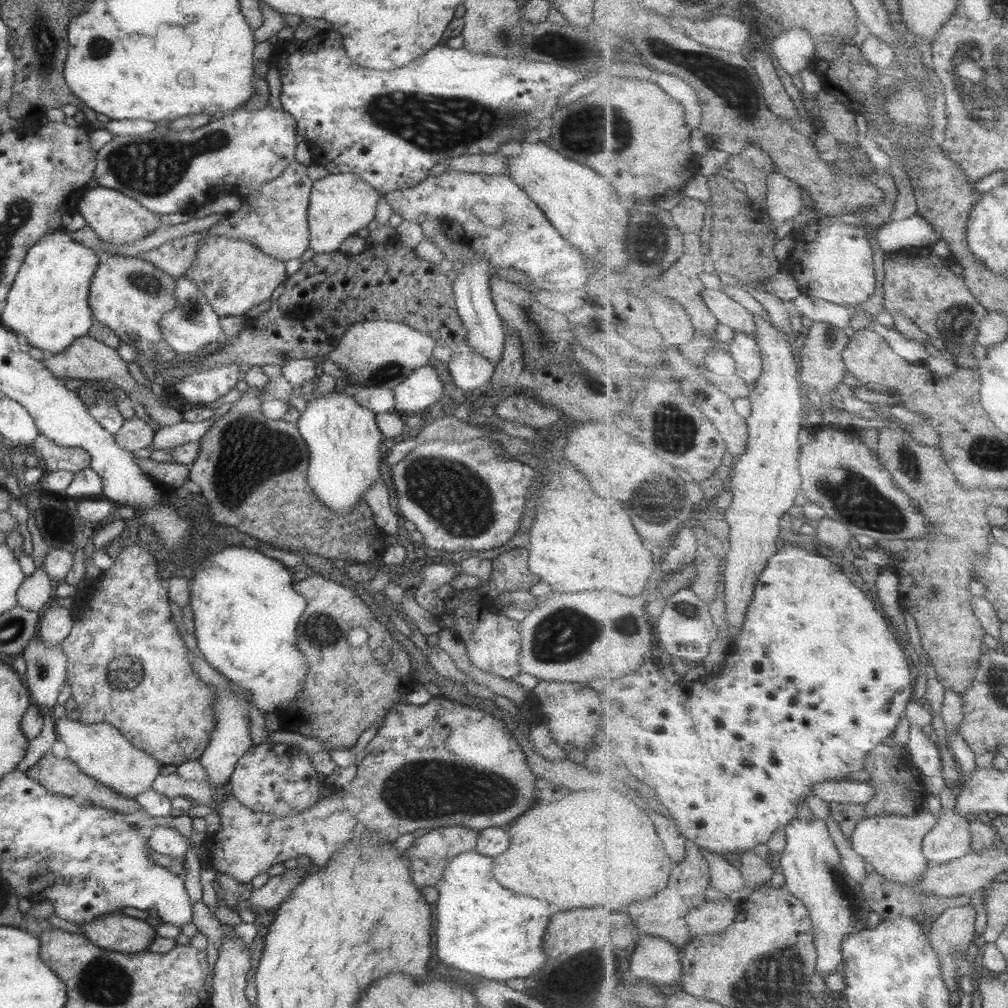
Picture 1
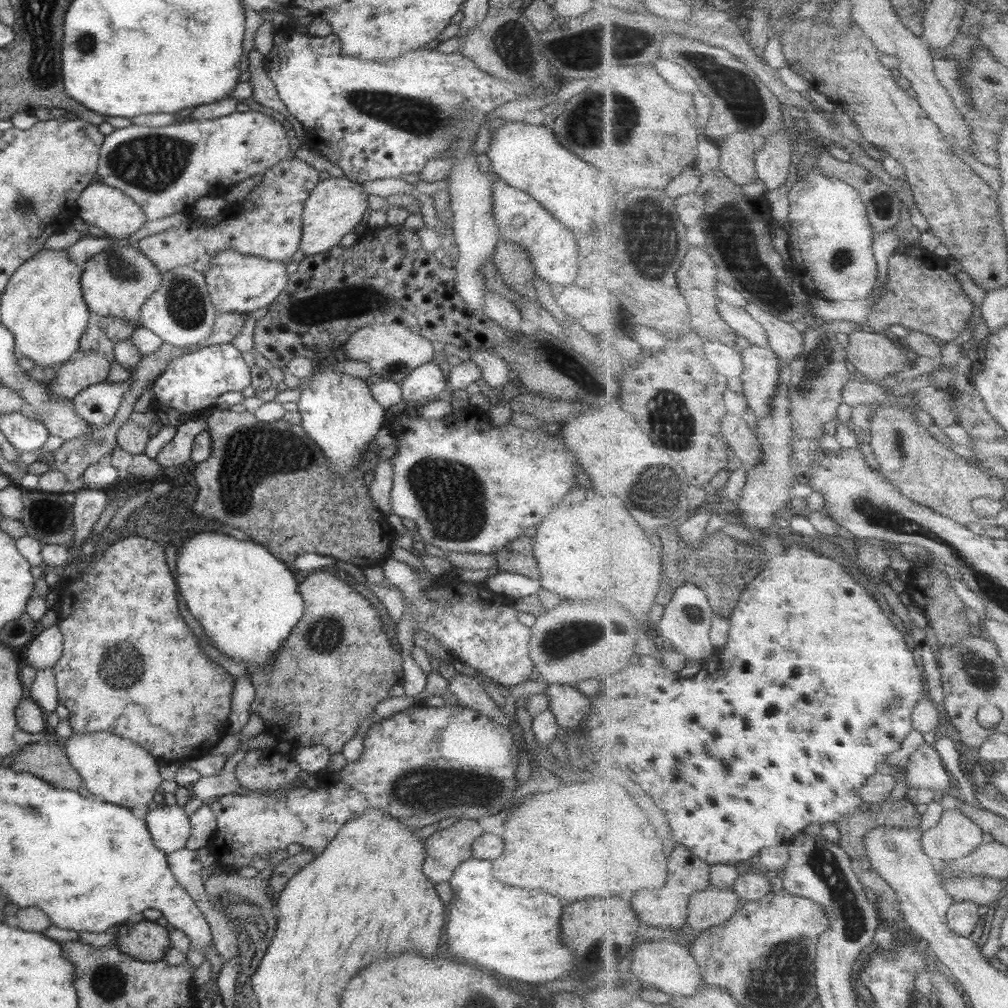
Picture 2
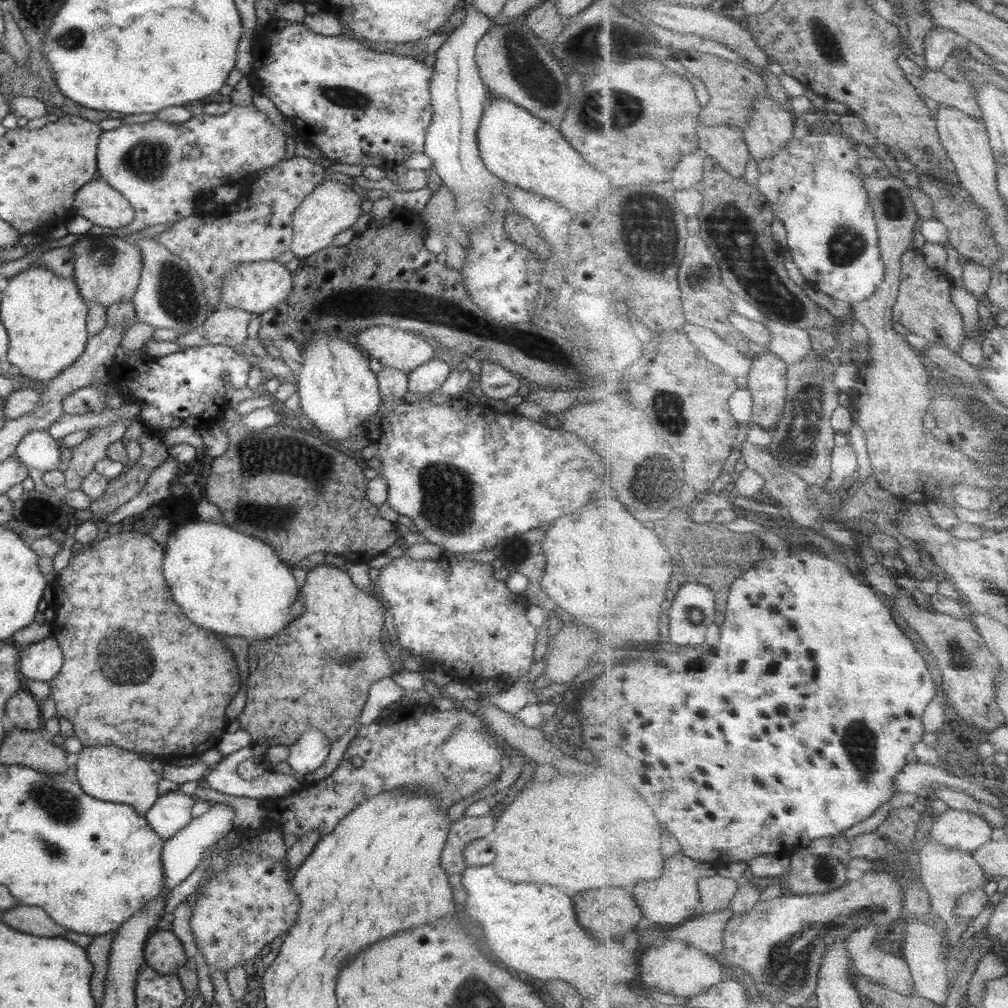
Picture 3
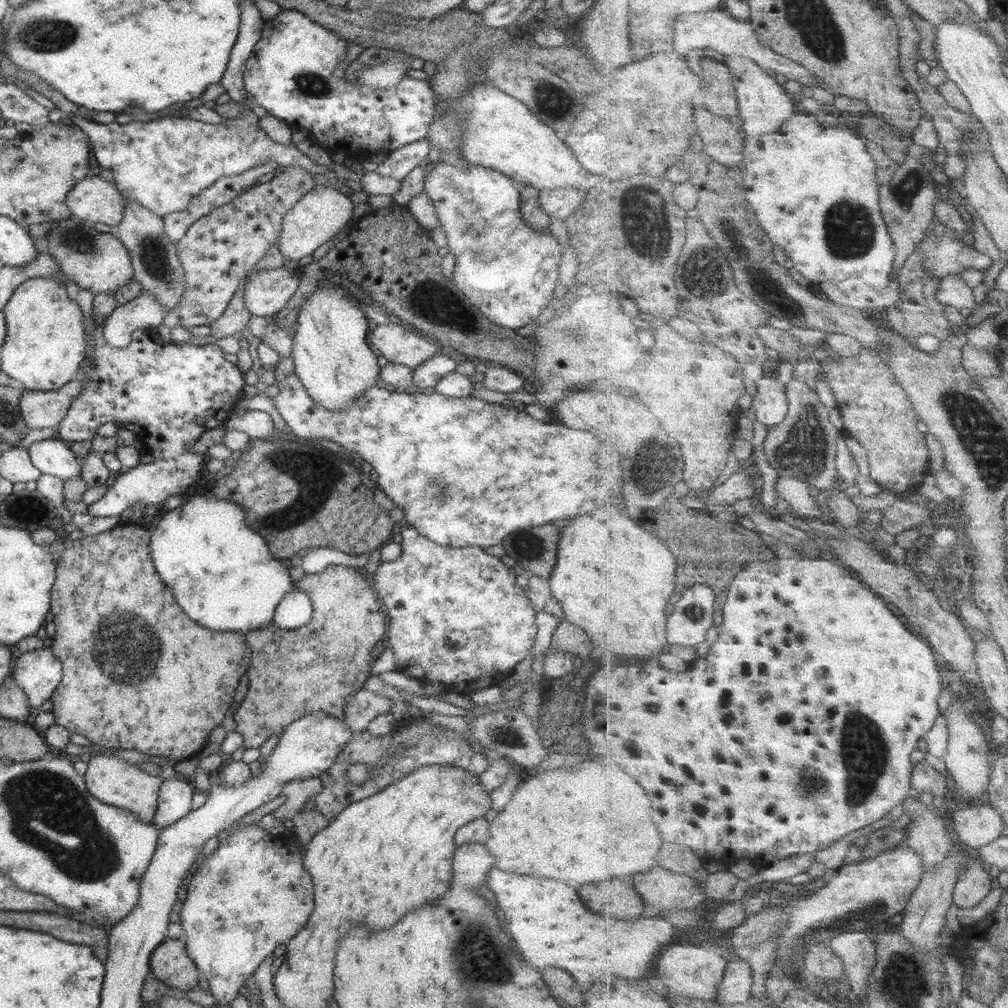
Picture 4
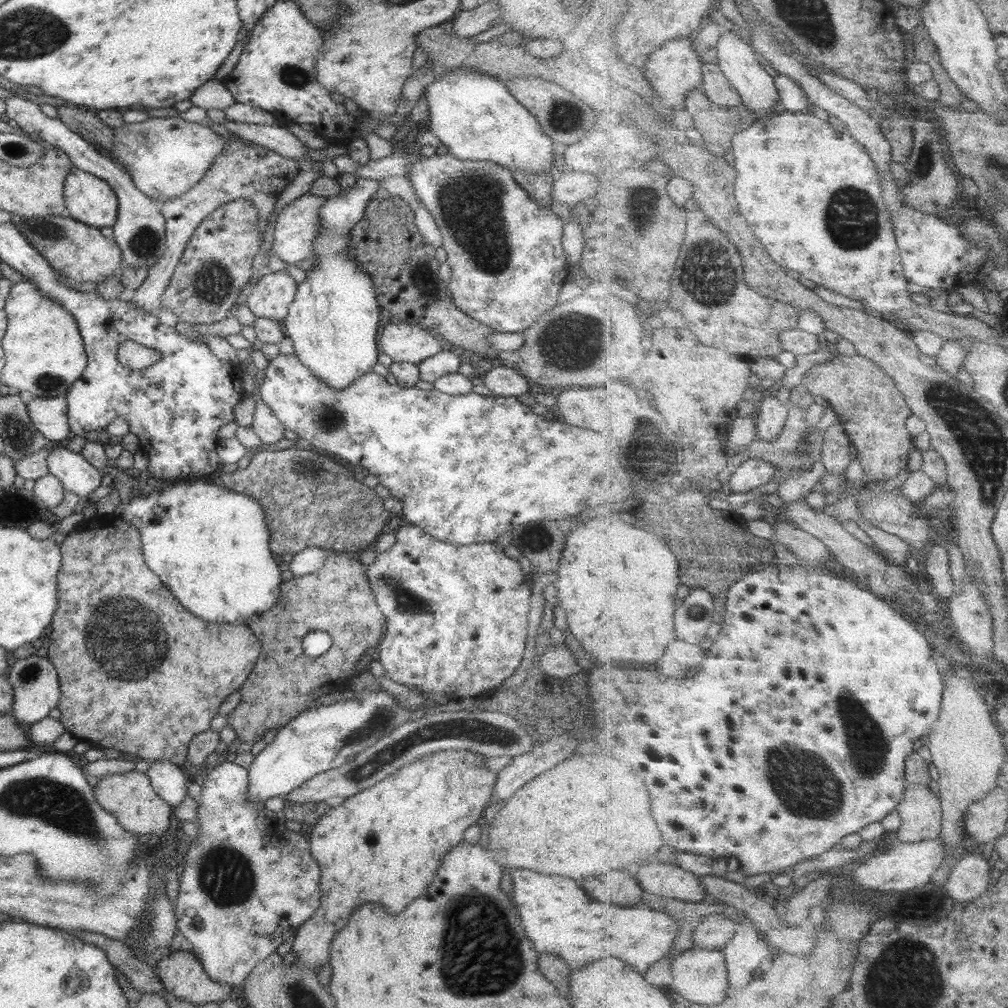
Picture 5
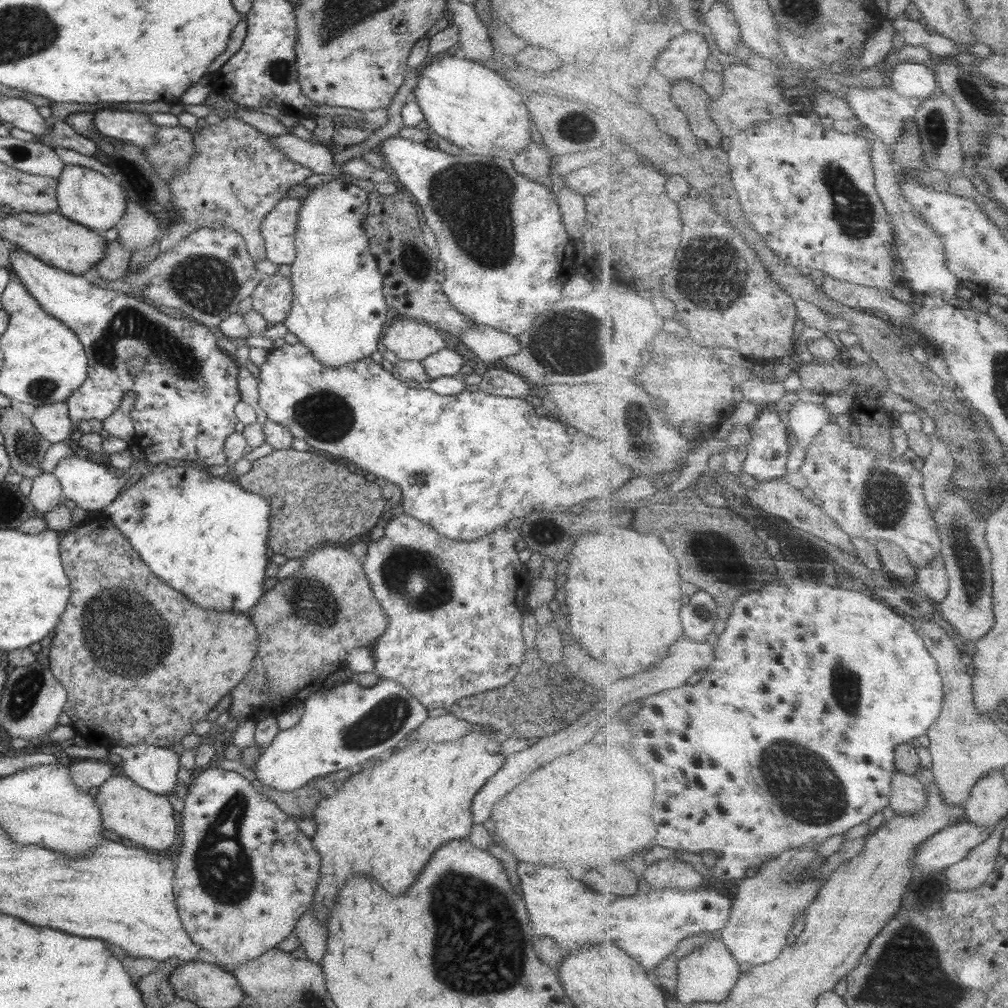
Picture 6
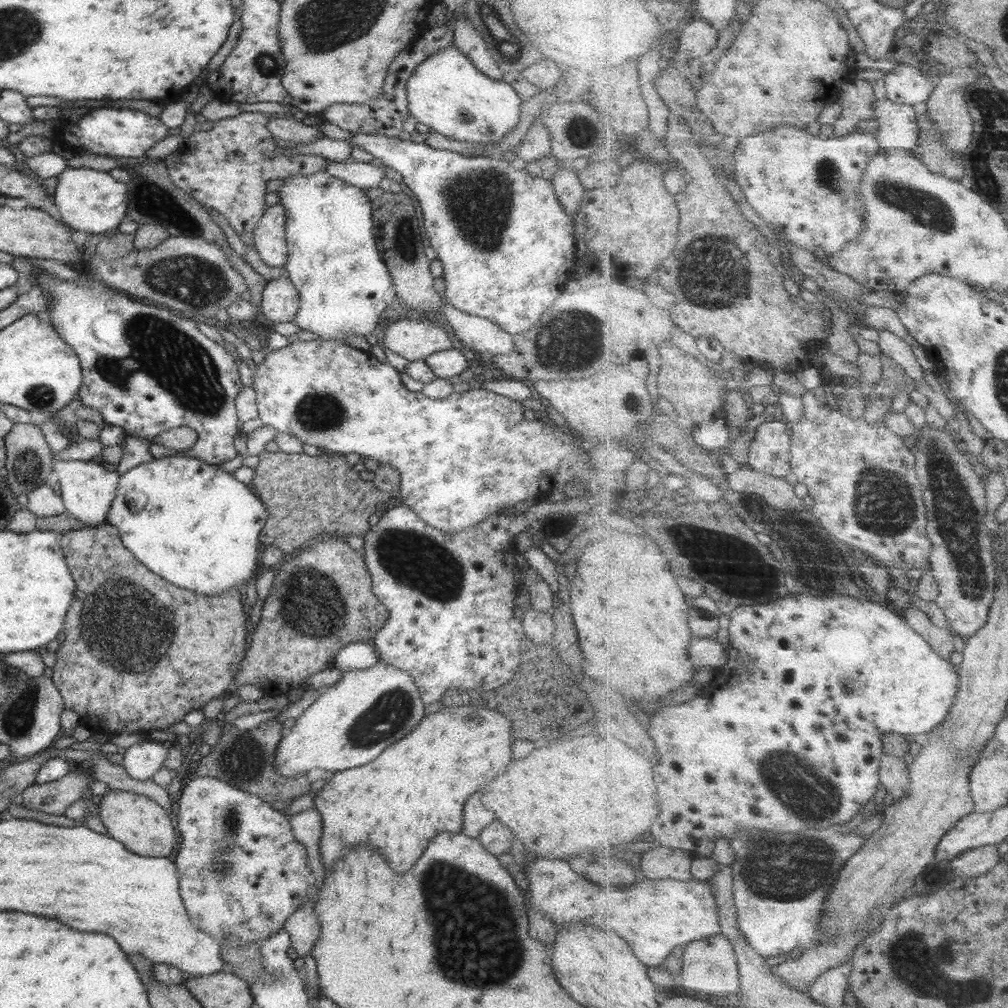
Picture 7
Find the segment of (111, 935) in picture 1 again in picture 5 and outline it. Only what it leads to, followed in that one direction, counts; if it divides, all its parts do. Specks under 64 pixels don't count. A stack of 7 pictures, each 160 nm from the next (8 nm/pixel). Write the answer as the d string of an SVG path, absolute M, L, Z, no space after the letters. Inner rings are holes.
M169 952L157 960L155 973L164 989L176 999L202 1006L206 1002L217 1002L231 992L228 984L211 980L199 961L189 952Z

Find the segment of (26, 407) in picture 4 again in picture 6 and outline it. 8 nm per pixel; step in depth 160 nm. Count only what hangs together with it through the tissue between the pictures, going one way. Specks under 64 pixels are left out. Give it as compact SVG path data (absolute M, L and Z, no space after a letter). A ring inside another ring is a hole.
M63 401L35 407L29 420L50 444L68 441L75 429L75 425L69 420L67 405Z

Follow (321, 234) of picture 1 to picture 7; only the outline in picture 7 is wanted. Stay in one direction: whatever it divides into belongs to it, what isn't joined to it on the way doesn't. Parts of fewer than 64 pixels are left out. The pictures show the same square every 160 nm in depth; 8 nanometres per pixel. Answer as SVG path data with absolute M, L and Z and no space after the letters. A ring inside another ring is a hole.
M278 204L266 207L253 230L254 248L259 259L271 268L284 267L287 259L285 210Z

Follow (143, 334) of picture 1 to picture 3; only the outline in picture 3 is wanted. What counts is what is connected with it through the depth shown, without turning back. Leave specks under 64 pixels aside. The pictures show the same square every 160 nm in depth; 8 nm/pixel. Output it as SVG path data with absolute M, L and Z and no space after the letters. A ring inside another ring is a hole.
M81 235L84 237L71 244L69 250L73 252L72 278L85 302L95 302L108 307L120 300L130 300L136 291L142 271L139 250L124 238L115 235Z

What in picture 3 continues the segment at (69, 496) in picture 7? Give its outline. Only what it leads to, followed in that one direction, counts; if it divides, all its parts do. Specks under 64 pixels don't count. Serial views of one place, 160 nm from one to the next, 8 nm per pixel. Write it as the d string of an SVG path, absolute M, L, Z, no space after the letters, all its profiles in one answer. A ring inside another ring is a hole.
M30 430L19 439L13 455L27 468L59 471L59 449L47 431Z

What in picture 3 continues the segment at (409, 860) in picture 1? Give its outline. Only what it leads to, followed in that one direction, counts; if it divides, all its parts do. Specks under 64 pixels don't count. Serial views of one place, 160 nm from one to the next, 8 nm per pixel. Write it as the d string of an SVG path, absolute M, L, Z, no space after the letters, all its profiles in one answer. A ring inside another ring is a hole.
M490 815L465 817L453 821L448 828L443 850L440 852L440 865L445 874L460 874L466 867L463 849L469 841L486 838L493 828L494 818Z

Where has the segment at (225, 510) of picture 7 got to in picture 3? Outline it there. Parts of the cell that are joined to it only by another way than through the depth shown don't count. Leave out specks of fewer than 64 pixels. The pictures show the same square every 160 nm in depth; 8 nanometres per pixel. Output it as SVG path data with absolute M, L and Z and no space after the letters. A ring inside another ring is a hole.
M213 522L175 526L166 541L164 578L175 604L191 622L214 634L249 638L249 642L269 638L290 623L288 612L299 589L290 566L268 544Z

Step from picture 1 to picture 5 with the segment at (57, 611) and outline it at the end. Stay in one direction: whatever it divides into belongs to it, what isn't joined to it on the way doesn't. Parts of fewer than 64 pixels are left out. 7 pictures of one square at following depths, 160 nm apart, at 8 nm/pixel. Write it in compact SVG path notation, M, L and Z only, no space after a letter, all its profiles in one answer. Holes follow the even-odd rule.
M37 654L27 658L16 659L11 665L7 681L13 690L12 716L20 727L26 729L30 724L47 717L47 713L55 709L59 702L59 684L56 670L51 661L46 657L39 658Z

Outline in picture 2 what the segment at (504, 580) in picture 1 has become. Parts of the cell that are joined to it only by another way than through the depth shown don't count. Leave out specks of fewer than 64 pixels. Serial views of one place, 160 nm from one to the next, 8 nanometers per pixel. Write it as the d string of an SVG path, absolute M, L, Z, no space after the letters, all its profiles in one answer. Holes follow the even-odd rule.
M516 536L495 552L497 572L511 572L538 580L539 573L532 553L532 540Z

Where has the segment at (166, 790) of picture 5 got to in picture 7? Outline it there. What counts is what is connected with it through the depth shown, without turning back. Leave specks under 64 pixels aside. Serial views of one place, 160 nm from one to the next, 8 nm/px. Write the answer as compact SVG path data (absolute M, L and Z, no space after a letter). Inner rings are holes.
M143 741L133 744L122 754L122 769L133 780L151 780L151 777L163 766L167 749L161 744Z

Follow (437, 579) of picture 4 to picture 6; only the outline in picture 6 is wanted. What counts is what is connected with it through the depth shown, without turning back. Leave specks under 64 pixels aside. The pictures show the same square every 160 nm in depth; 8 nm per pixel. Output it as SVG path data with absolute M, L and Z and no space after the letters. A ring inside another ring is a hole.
M401 514L388 521L383 534L381 538L367 544L365 560L361 562L371 592L388 616L386 629L370 647L374 657L373 672L379 678L388 679L401 685L410 696L413 696L414 700L417 700L417 703L426 709L444 708L448 710L449 706L462 698L472 695L479 697L486 690L501 690L505 685L511 684L511 678L517 674L517 668L519 668L521 658L525 654L525 646L523 646L523 638L521 638L521 616L526 612L525 586L527 586L527 582L525 582L525 578L527 578L528 570L517 558L517 551L513 547L513 543L520 538L518 530L509 531L505 526L502 526L477 540L465 542L445 538L420 520Z

